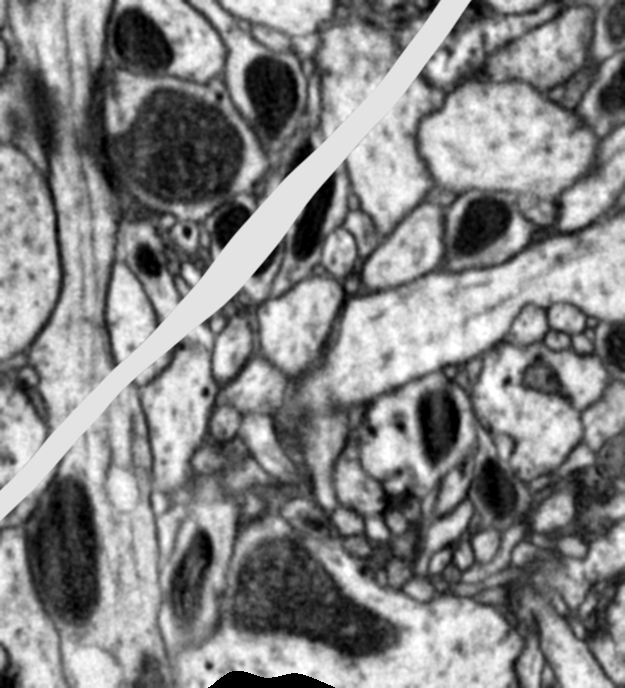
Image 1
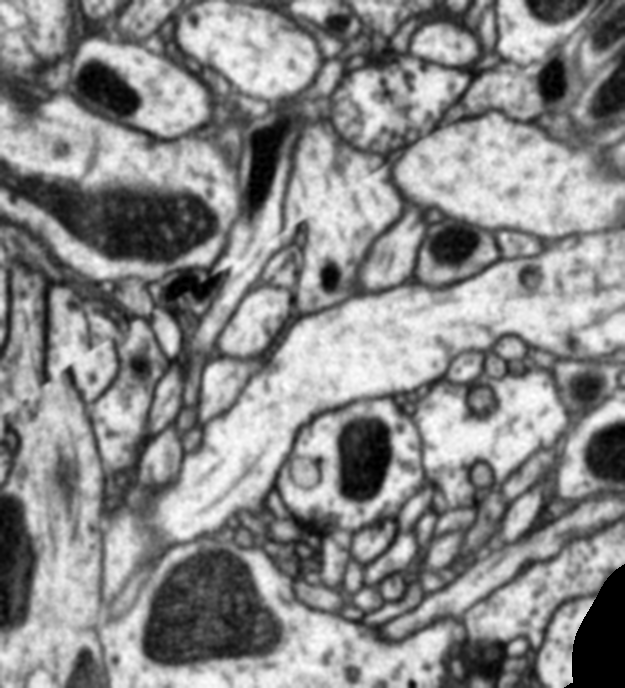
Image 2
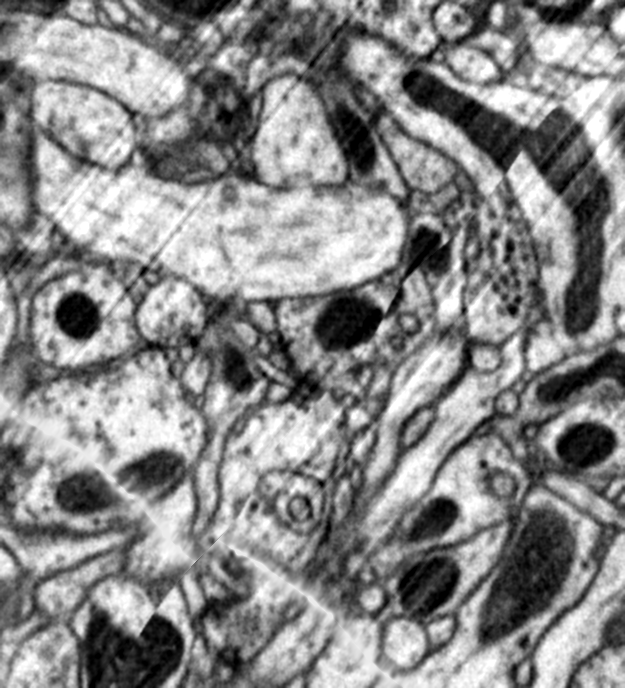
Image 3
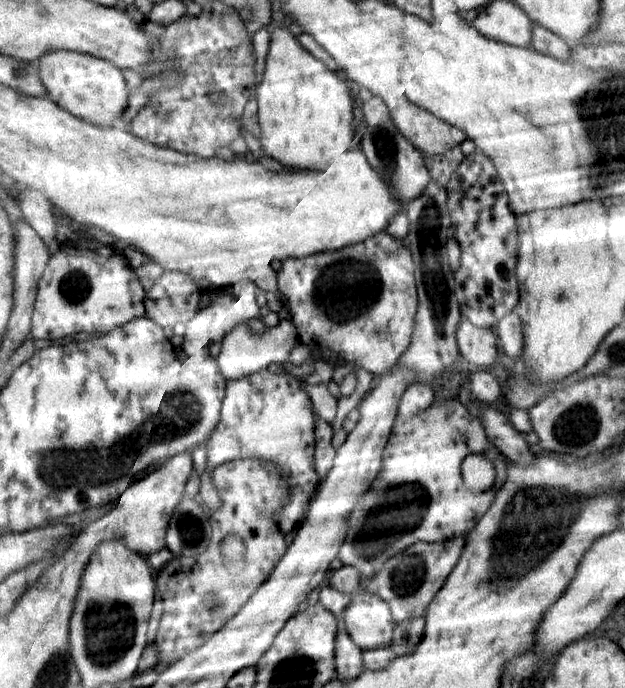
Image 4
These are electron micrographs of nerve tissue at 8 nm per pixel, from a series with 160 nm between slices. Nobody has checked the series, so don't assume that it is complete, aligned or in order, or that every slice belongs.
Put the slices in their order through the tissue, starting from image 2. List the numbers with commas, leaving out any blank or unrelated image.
2, 1, 3, 4

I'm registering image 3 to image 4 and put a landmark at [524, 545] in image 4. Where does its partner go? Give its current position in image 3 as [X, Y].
[540, 554]

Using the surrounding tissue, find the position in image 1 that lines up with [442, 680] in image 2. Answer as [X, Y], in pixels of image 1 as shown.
[512, 650]

